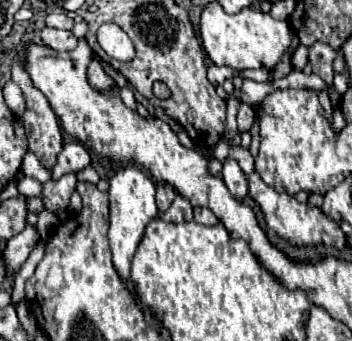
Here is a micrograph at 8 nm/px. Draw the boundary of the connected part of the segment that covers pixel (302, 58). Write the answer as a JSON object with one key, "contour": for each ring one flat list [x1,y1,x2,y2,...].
{"contour":[[300,44,292,56,292,62,294,62,294,68,296,70,302,70,308,62,308,48,304,48,304,44]]}

